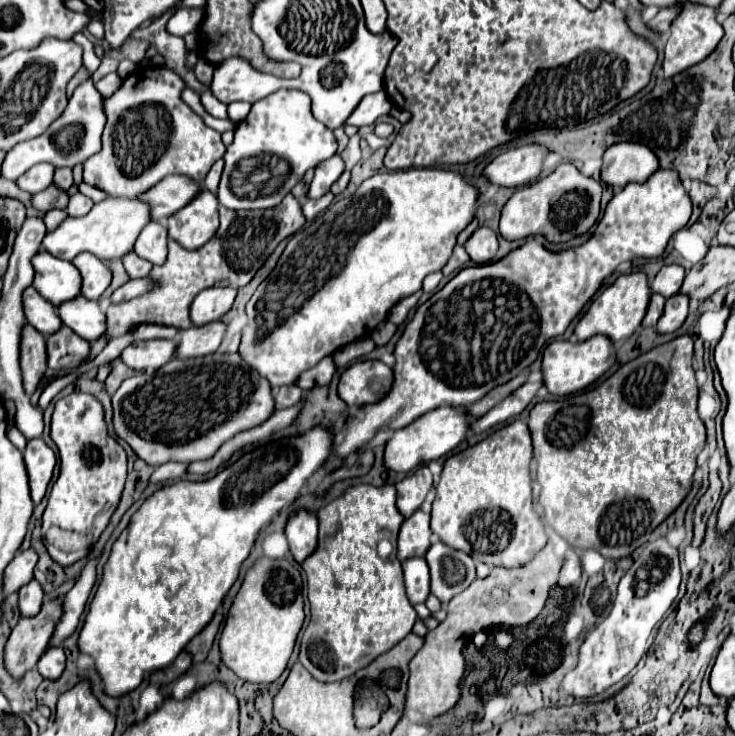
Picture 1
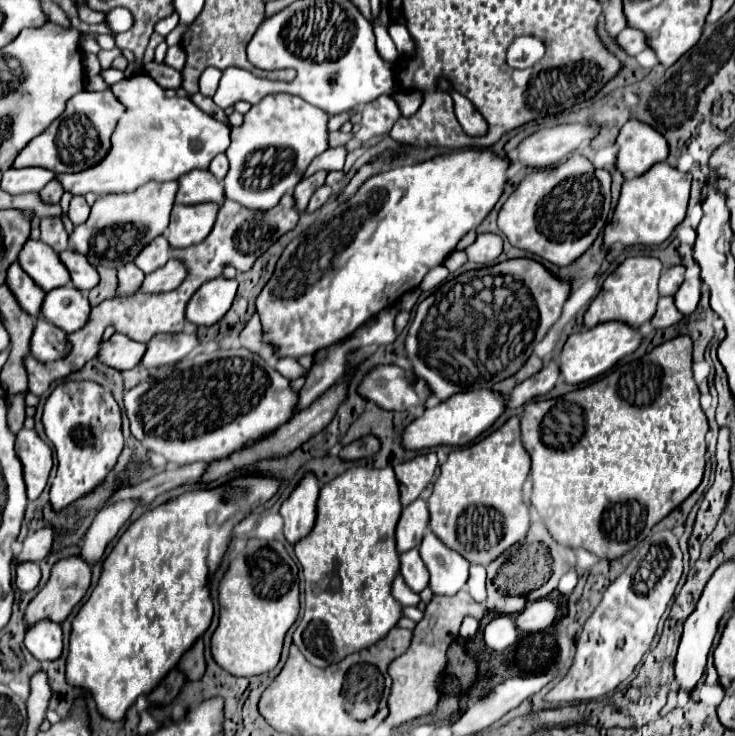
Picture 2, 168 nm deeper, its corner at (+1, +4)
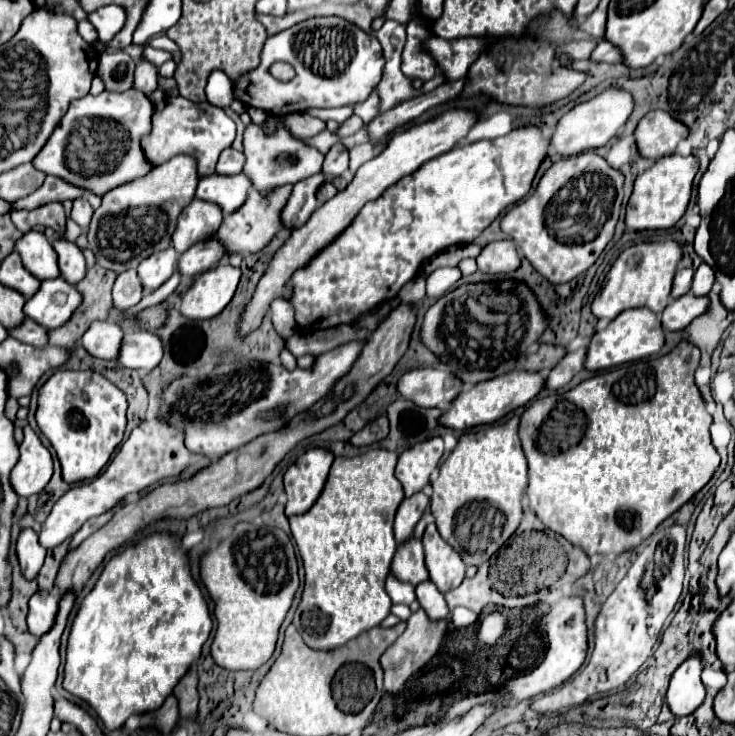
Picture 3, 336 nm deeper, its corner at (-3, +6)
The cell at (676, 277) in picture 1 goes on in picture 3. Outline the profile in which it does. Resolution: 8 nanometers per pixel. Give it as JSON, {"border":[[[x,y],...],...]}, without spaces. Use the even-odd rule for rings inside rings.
{"border":[[[679,268],[675,274],[675,282],[673,282],[673,298],[681,298],[691,290],[691,280],[693,280],[693,270],[691,268]]]}

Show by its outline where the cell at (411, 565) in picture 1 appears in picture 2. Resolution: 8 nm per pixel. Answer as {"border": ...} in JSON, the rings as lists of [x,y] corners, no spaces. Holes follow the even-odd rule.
{"border":[[[409,550],[401,554],[401,576],[405,578],[405,584],[417,594],[427,588],[429,572],[419,556],[419,550]]]}

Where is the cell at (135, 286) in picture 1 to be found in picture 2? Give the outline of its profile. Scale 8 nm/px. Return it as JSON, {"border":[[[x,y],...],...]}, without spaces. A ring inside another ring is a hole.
{"border":[[[169,260],[165,266],[161,266],[157,272],[151,272],[145,276],[145,284],[141,284],[141,292],[167,292],[175,290],[185,278],[185,266],[179,260]]]}

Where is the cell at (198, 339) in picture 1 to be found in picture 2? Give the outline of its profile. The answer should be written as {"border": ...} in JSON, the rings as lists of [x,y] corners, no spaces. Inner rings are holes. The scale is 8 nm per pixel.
{"border":[[[197,330],[193,332],[177,332],[177,334],[161,334],[153,336],[147,342],[147,352],[141,360],[141,366],[165,366],[179,362],[185,358],[195,346],[199,346]]]}

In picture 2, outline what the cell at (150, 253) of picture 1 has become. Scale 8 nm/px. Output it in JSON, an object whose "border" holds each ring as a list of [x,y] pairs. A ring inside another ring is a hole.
{"border":[[[157,236],[157,240],[151,240],[151,242],[139,252],[135,264],[137,264],[145,274],[149,274],[149,272],[161,268],[163,264],[167,264],[169,252],[171,252],[171,246],[169,246],[169,242],[165,240],[165,236]]]}

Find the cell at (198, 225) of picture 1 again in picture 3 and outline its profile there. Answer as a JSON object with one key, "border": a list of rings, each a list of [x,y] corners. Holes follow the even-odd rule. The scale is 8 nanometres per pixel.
{"border":[[[195,198],[179,216],[177,230],[173,234],[173,248],[181,254],[199,240],[211,238],[221,226],[221,208],[213,202]]]}

